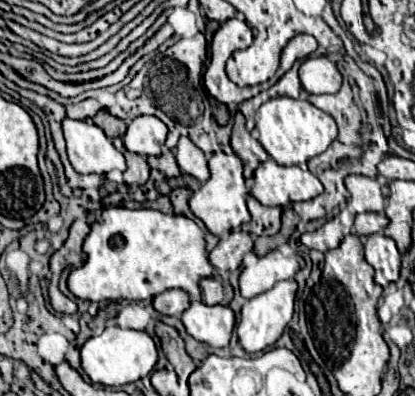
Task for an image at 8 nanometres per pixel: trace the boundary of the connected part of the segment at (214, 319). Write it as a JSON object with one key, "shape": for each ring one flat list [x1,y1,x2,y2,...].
{"shape":[[190,301,190,307,182,313,182,323,188,331,188,335,192,335,196,341,202,341,202,343,208,343,210,347,226,347,230,343,230,335,232,335,232,329,234,329,234,311,230,307,224,307,224,305,206,305,202,301]]}

